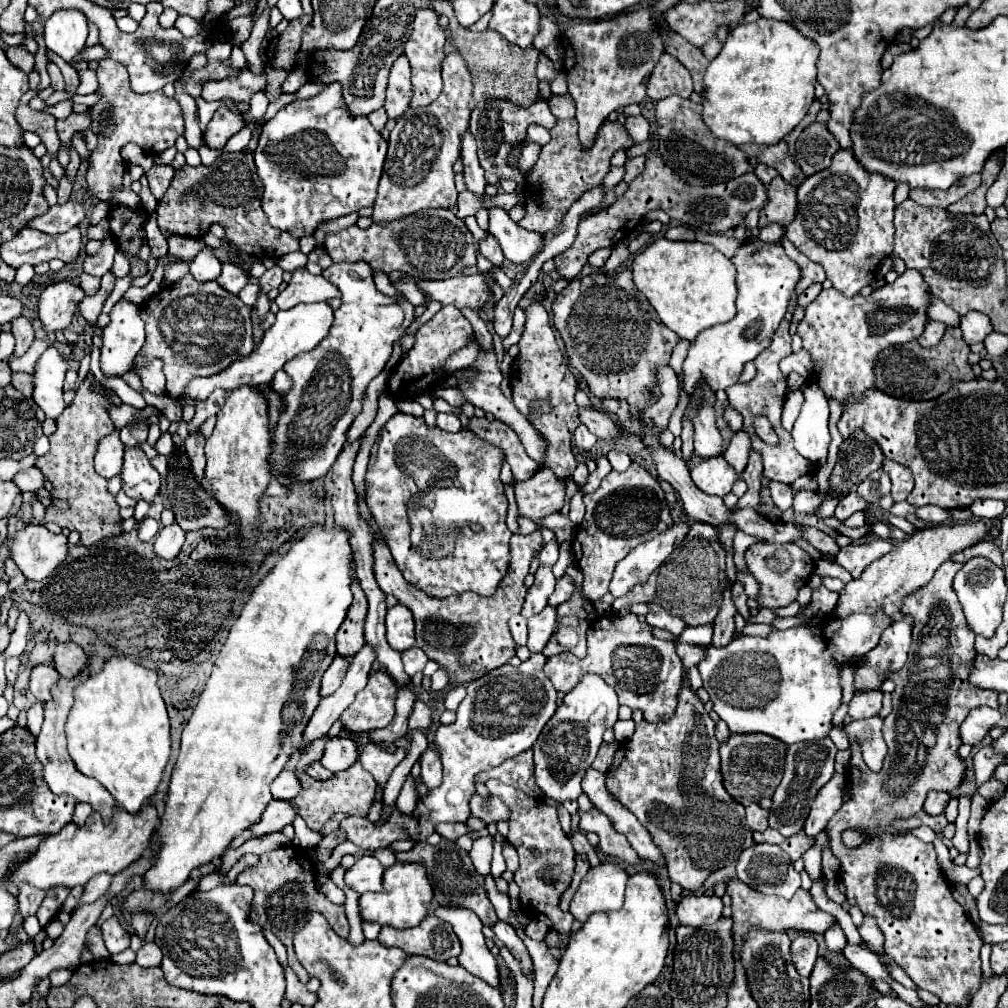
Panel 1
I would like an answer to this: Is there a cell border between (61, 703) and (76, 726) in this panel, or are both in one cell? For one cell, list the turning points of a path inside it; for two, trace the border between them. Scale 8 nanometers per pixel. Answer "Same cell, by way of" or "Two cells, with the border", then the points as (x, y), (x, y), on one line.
Two cells, with the border (90, 676), (86, 681), (75, 687), (73, 691), (74, 703), (69, 711), (65, 725), (68, 752), (75, 766)

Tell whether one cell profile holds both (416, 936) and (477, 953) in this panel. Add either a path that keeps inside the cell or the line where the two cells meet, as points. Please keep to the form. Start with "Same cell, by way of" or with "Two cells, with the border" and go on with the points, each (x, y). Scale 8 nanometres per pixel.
Two cells, with the border (431, 913), (435, 914), (440, 920), (451, 924), (462, 947), (460, 957), (458, 958)

